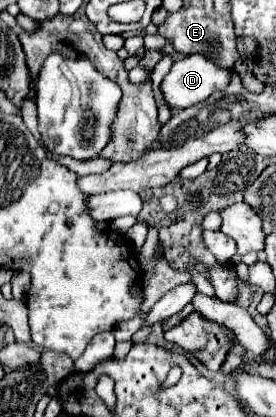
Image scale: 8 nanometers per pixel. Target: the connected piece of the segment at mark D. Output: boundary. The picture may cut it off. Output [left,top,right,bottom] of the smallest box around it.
[160,55,230,109]

